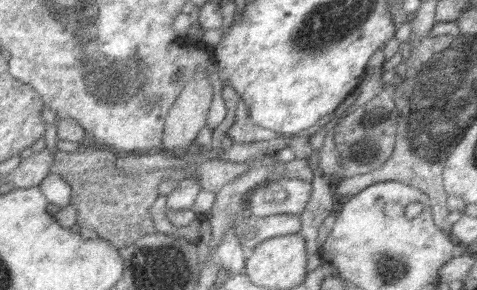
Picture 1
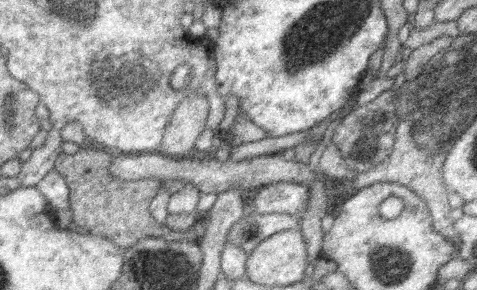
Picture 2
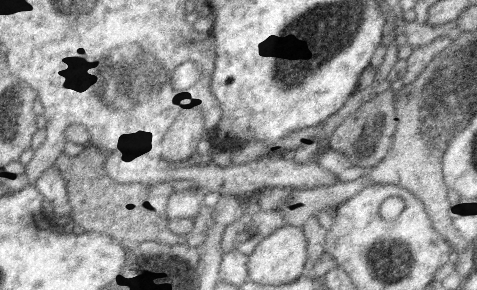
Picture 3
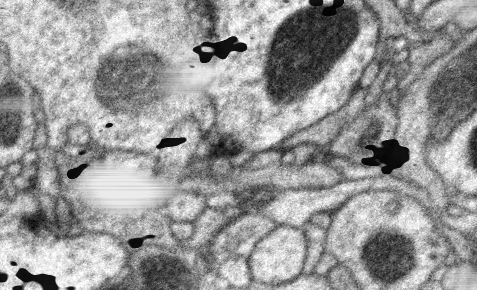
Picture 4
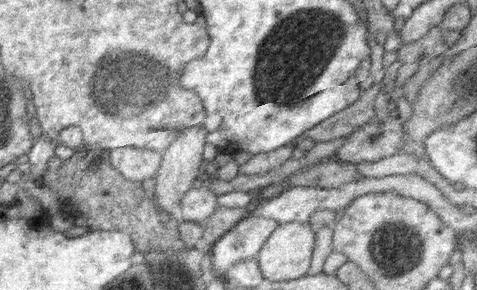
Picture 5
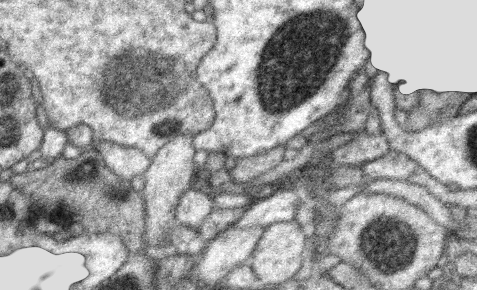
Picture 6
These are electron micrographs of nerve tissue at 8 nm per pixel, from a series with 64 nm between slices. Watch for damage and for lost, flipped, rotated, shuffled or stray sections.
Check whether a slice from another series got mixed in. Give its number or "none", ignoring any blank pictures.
none

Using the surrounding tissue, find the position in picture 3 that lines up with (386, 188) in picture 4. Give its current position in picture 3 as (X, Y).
(386, 188)

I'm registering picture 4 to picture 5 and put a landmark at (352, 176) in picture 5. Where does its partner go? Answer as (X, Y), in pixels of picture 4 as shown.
(344, 178)

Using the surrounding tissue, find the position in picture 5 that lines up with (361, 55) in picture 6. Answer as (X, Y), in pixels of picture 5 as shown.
(353, 57)

